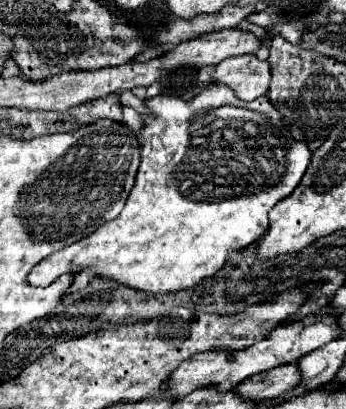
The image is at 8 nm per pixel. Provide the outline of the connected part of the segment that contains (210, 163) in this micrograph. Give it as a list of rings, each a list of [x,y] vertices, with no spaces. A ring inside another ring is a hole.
[[[211,81],[191,99],[161,93],[157,97],[143,99],[143,103],[149,113],[143,115],[143,127],[139,131],[143,139],[141,167],[121,215],[101,225],[81,241],[65,245],[65,249],[45,257],[29,273],[29,283],[45,287],[67,271],[79,273],[89,267],[101,277],[113,277],[123,285],[149,293],[173,293],[193,287],[223,269],[231,253],[241,251],[263,237],[269,227],[267,215],[271,207],[293,193],[311,163],[313,151],[305,141],[293,139],[289,125],[285,123],[283,111],[289,109],[285,101],[273,103],[267,95],[261,95],[255,101],[243,101],[231,87]],[[225,103],[259,111],[261,121],[223,121],[213,117],[209,109],[221,107]]]

